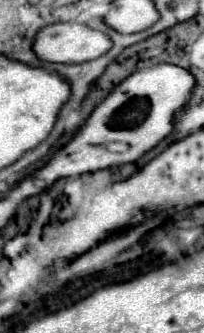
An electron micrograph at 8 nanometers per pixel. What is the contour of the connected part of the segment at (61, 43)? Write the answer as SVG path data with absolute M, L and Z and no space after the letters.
M52 23L42 27L34 41L32 51L40 61L48 63L84 63L104 55L112 41L102 33L80 23Z

